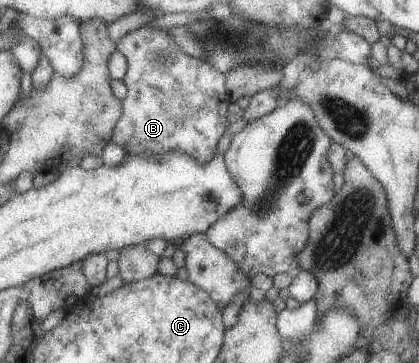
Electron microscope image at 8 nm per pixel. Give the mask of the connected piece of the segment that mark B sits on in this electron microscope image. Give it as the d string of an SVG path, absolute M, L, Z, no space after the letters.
M149 24L121 37L118 49L128 59L128 72L124 80L129 93L122 100L124 112L114 129L112 141L131 155L157 157L169 151L183 151L205 165L211 163L218 154L219 141L228 129L228 115L233 101L225 74L217 71L210 62L185 53L167 31L169 28L159 29Z

